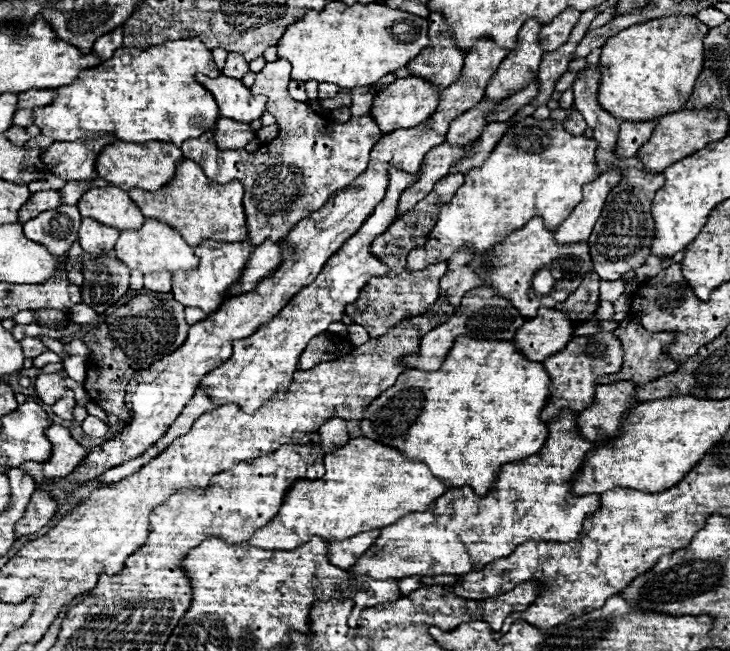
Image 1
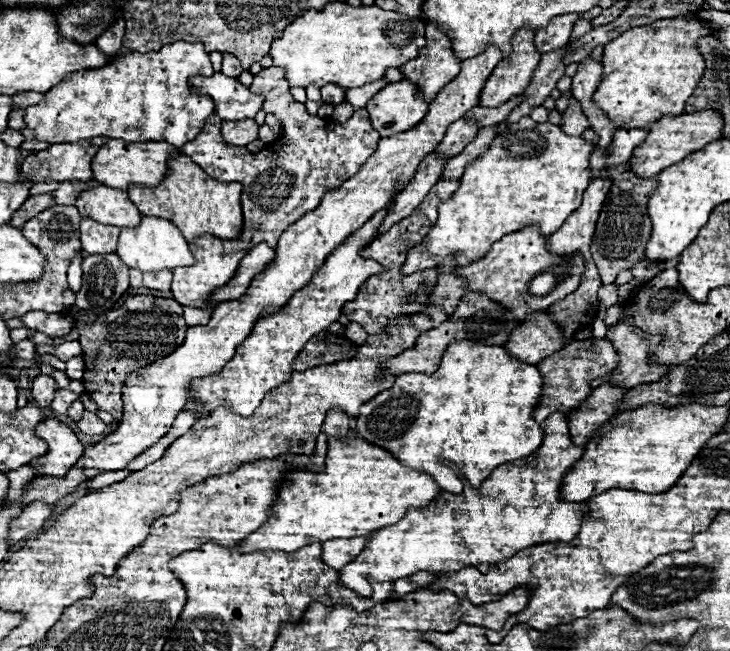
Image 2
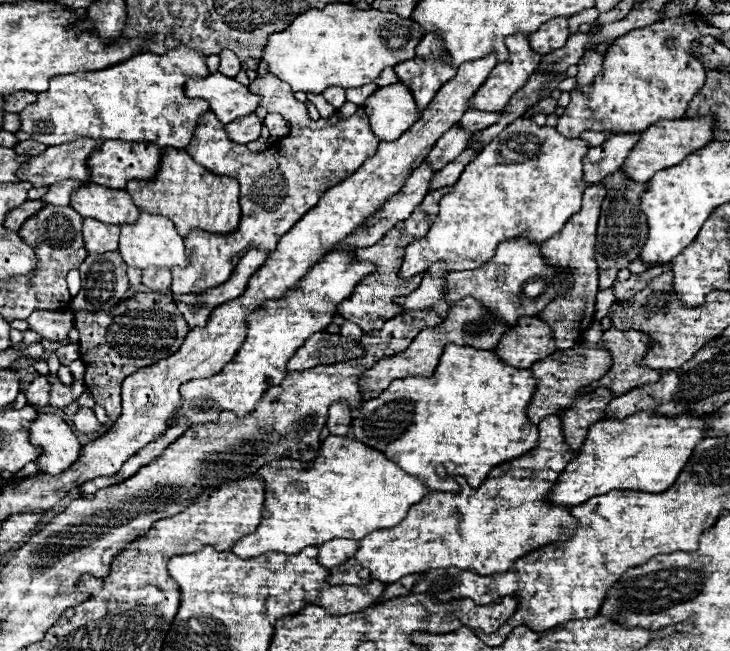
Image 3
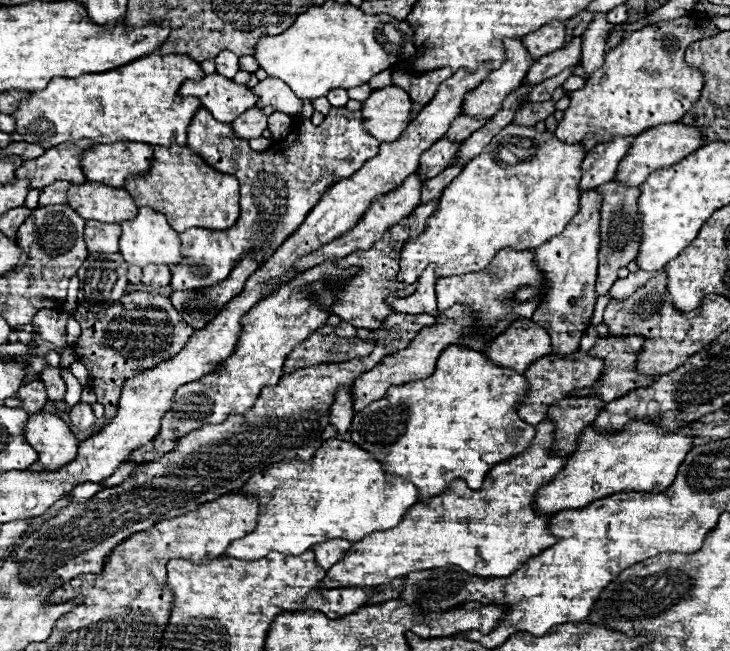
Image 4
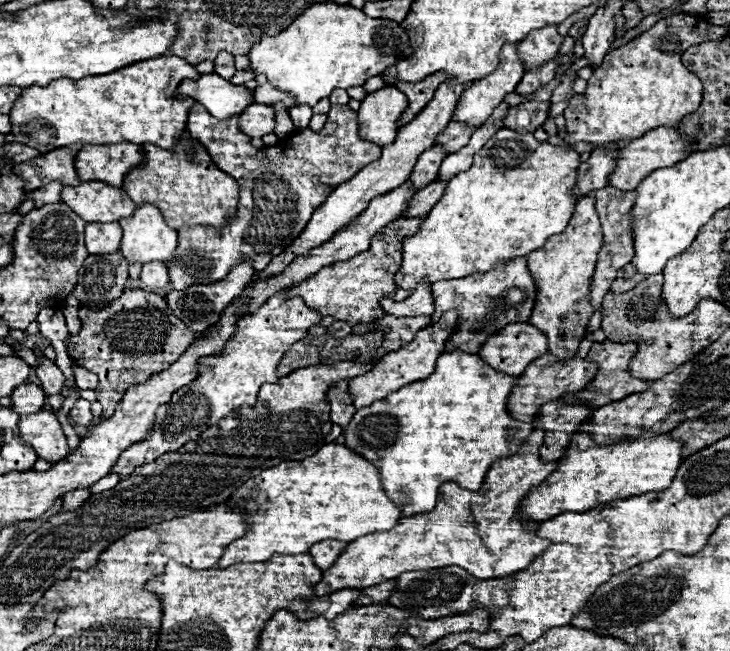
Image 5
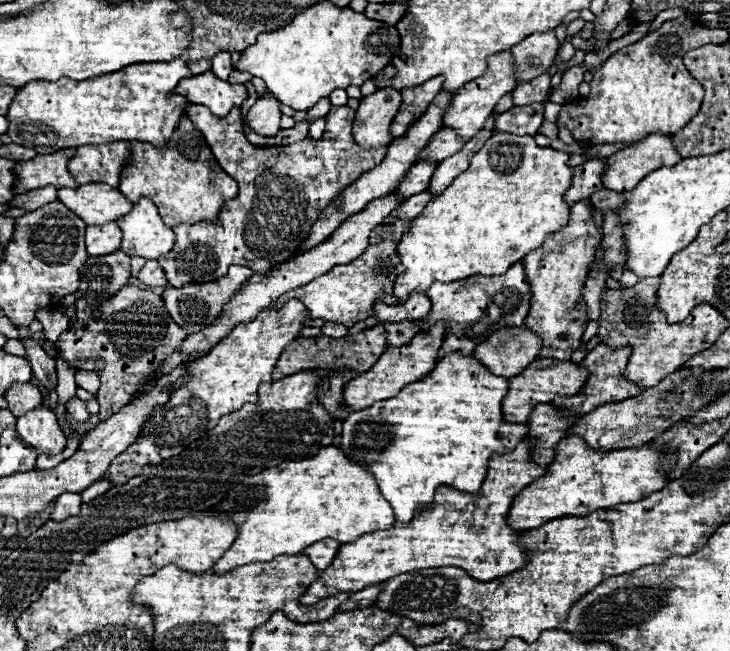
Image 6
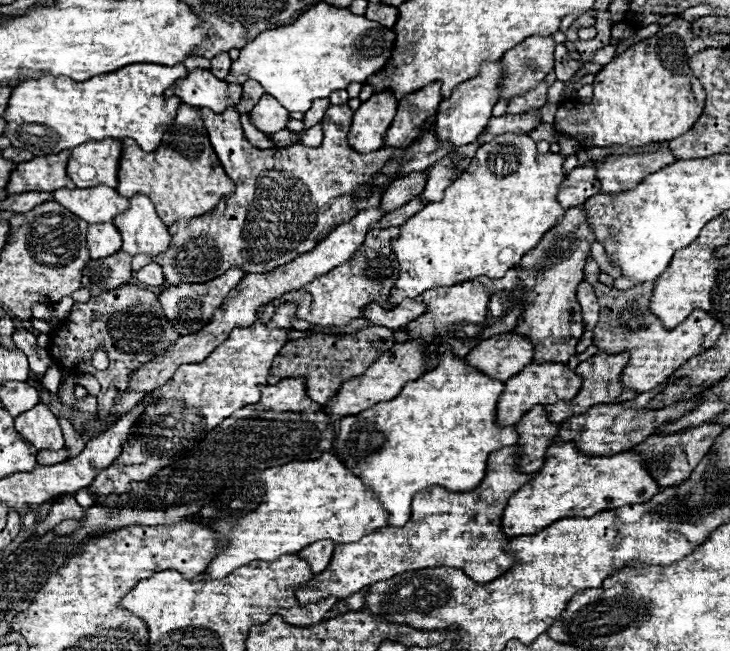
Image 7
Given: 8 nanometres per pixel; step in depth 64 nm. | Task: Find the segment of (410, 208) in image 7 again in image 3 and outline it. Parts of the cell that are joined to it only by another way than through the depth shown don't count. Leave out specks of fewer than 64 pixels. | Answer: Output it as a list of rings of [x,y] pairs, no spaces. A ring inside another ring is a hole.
[[[464,150],[464,152],[462,152],[454,162],[450,162],[442,172],[436,172],[436,176],[434,176],[432,182],[430,182],[430,192],[438,190],[438,188],[442,188],[442,186],[452,186],[452,184],[460,178],[464,166],[466,166],[472,158],[476,158],[476,154],[478,154],[478,152]]]

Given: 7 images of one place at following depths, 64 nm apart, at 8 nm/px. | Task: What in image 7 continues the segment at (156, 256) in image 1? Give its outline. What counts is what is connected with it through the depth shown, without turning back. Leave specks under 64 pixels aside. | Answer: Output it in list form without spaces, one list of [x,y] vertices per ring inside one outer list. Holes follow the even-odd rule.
[[[136,194],[130,198],[130,206],[122,216],[114,218],[114,226],[122,236],[122,250],[134,254],[158,256],[166,252],[170,234],[166,224],[158,218],[154,204],[148,196]]]

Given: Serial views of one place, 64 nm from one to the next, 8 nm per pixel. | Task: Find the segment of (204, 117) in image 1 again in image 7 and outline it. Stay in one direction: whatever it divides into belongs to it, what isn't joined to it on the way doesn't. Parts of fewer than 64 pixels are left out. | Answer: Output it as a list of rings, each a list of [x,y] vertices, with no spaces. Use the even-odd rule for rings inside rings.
[[[128,64],[126,68],[118,68],[118,72],[94,76],[94,80],[86,80],[84,84],[74,84],[74,80],[66,76],[40,76],[12,90],[2,118],[16,124],[44,124],[54,128],[54,136],[10,136],[12,146],[30,150],[34,156],[56,154],[88,140],[104,138],[132,138],[144,152],[152,152],[158,148],[162,134],[174,118],[162,116],[166,102],[162,92],[186,74],[184,64],[176,64],[174,68],[160,64]]]

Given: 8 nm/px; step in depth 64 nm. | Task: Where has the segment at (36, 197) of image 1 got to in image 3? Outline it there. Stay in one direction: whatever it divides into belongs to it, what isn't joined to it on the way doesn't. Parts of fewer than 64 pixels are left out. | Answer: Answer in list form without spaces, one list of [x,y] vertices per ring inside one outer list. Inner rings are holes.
[[[42,200],[26,202],[26,204],[14,208],[14,210],[4,218],[4,224],[2,224],[2,226],[4,226],[6,230],[10,230],[10,232],[18,232],[20,226],[22,226],[30,216],[34,216],[40,208],[44,208],[44,202],[42,202]]]

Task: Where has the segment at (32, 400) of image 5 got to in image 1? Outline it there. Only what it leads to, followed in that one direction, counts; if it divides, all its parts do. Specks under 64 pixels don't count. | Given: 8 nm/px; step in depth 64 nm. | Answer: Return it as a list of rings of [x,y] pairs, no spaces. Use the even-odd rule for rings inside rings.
[[[40,374],[34,382],[34,388],[36,388],[36,396],[40,398],[40,402],[48,406],[52,406],[68,390],[60,374]]]

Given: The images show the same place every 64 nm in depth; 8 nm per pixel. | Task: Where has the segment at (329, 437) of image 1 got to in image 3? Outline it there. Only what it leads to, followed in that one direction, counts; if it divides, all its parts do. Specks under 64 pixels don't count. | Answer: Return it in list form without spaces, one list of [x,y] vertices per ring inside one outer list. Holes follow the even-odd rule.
[[[334,402],[328,412],[328,422],[326,422],[328,430],[334,436],[346,436],[346,432],[350,430],[350,422],[352,422],[350,406],[346,402]]]

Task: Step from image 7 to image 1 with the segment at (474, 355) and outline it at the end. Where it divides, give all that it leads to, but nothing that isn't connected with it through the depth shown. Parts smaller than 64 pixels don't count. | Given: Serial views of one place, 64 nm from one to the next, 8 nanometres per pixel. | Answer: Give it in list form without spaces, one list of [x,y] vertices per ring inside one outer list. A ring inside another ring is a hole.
[[[540,308],[534,318],[528,318],[514,334],[512,342],[528,360],[542,362],[554,352],[566,348],[572,340],[574,326],[562,312],[554,308]]]

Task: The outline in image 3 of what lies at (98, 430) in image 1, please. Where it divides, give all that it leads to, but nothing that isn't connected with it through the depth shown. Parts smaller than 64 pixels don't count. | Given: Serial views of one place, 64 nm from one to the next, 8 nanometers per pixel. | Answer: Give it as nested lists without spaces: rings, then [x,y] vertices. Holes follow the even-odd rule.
[[[82,406],[82,408],[78,408],[78,412],[72,416],[72,422],[74,422],[76,430],[86,432],[86,434],[100,430],[100,422],[96,420],[96,416],[94,416],[92,408],[84,408],[84,406]]]

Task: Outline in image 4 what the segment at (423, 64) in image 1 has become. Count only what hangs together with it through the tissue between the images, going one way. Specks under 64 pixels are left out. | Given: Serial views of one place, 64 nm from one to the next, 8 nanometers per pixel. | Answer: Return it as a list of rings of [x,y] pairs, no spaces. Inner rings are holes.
[[[450,68],[430,70],[424,74],[406,74],[402,70],[392,74],[392,84],[406,90],[412,100],[412,118],[434,98],[438,86],[452,76]]]

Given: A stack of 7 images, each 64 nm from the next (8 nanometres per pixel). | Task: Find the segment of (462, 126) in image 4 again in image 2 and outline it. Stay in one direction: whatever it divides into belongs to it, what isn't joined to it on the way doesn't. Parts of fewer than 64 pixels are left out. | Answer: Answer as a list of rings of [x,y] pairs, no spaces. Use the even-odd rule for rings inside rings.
[[[512,98],[510,102],[502,104],[500,108],[480,108],[480,106],[474,106],[470,112],[466,112],[464,118],[474,120],[478,124],[478,128],[494,126],[494,124],[500,124],[510,114],[510,110],[514,108],[514,104],[518,104],[518,98]]]

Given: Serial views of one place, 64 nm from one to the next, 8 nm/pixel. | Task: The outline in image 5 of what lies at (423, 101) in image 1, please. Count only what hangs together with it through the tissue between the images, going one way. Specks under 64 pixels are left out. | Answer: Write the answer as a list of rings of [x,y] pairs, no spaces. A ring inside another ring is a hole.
[[[382,88],[362,100],[358,110],[358,134],[362,140],[386,146],[394,142],[396,120],[406,110],[406,96],[398,88]]]

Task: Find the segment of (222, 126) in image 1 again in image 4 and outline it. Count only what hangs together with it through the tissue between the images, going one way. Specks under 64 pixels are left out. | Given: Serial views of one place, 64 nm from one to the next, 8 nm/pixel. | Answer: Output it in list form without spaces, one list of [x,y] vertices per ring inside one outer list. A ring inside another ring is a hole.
[[[254,106],[246,110],[242,116],[238,116],[238,120],[232,122],[232,128],[238,138],[244,138],[244,140],[260,138],[262,132],[268,130],[268,116],[262,114],[262,108]]]

